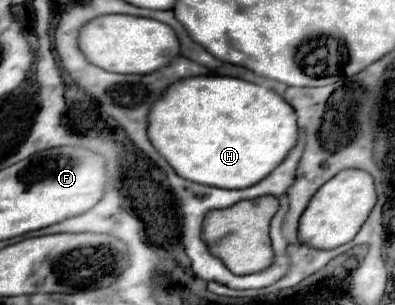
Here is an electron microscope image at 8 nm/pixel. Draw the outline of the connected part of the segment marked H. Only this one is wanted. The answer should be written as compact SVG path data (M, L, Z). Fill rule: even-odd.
M194 76L176 82L154 102L148 126L152 146L176 170L178 176L216 188L246 188L260 182L278 166L296 144L298 126L292 106L276 92L232 76Z

